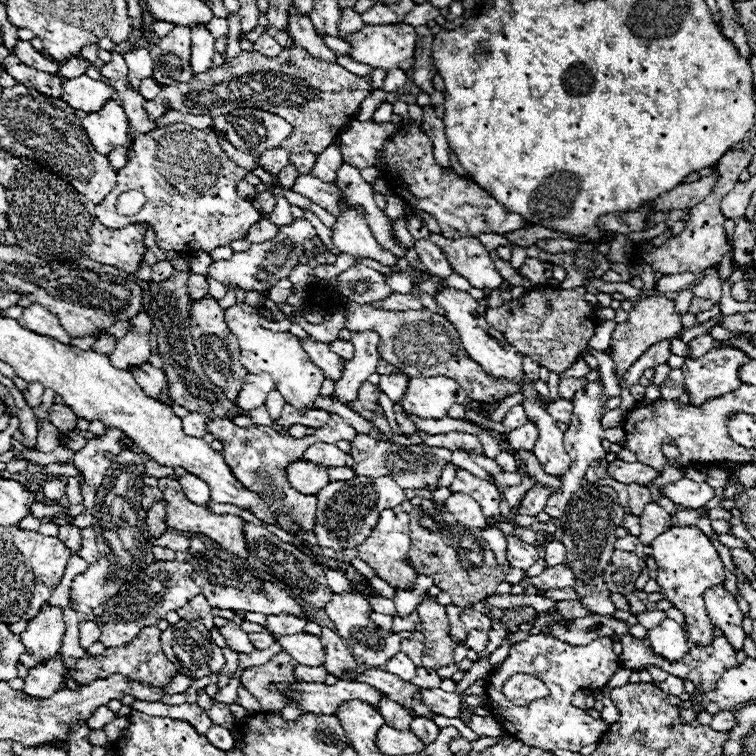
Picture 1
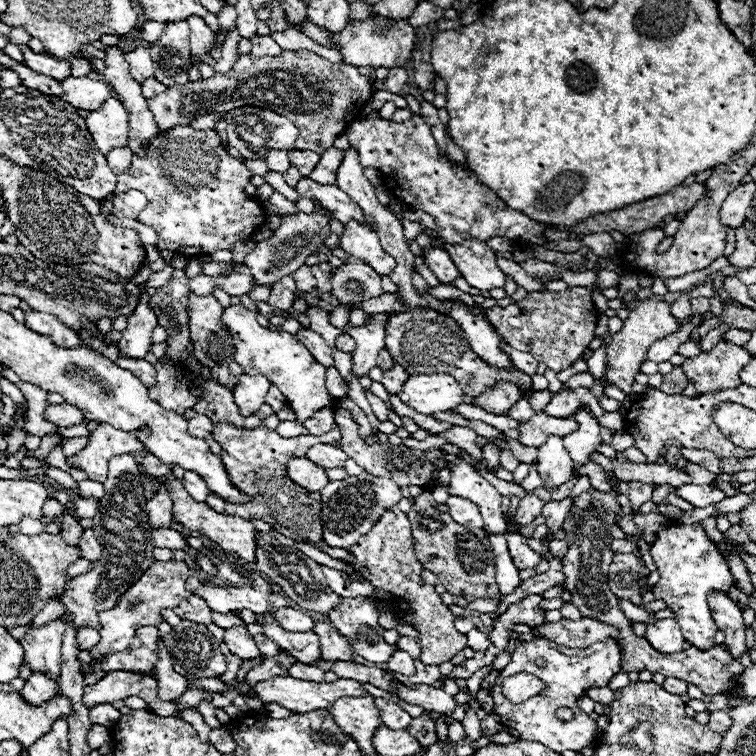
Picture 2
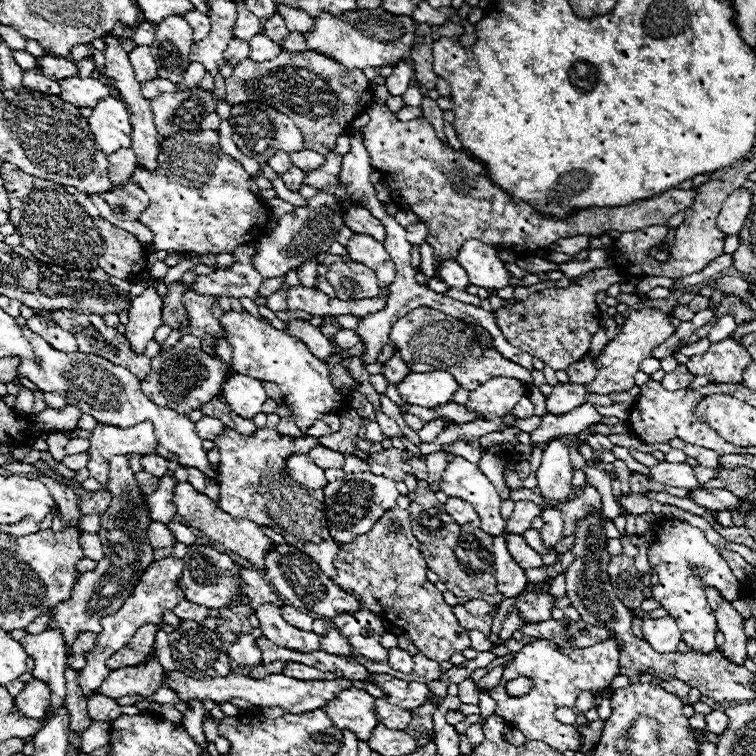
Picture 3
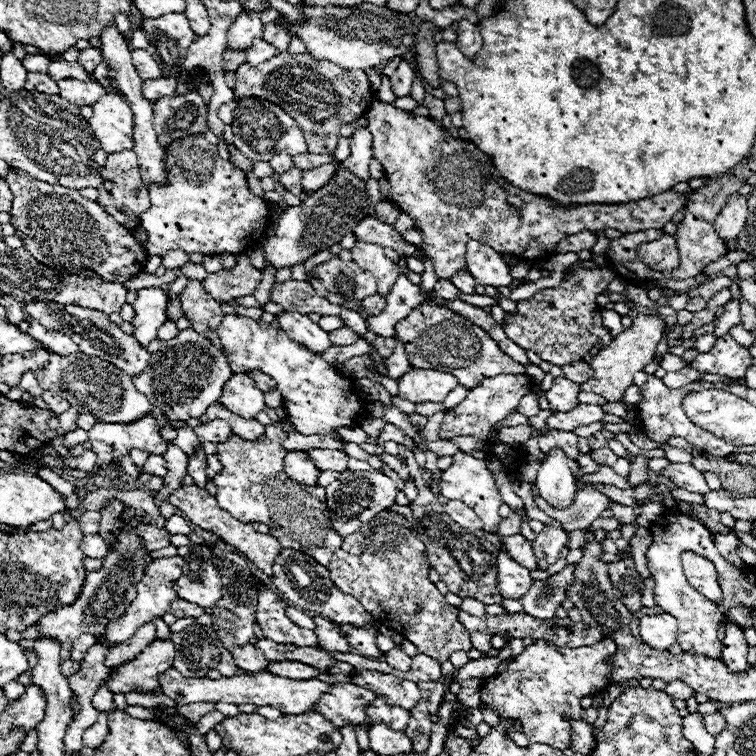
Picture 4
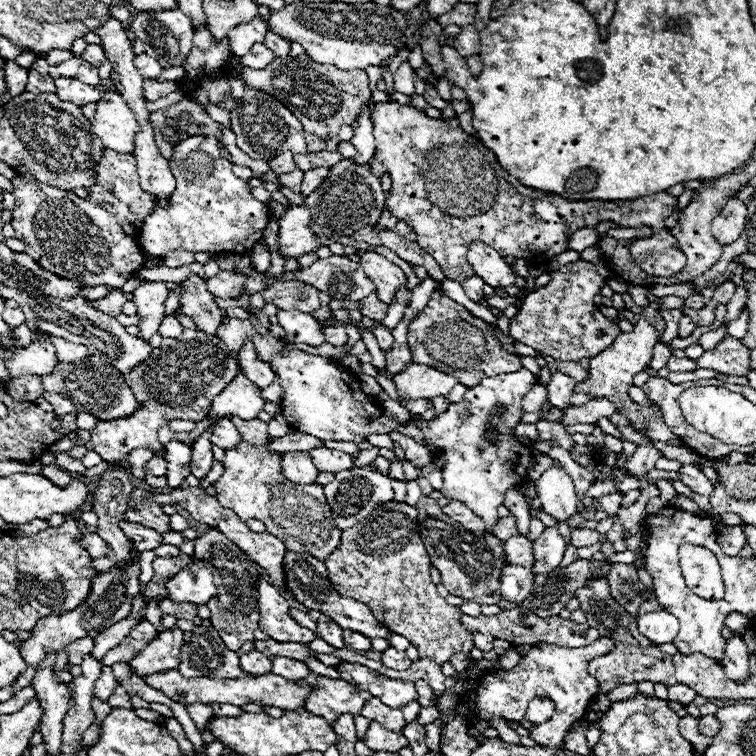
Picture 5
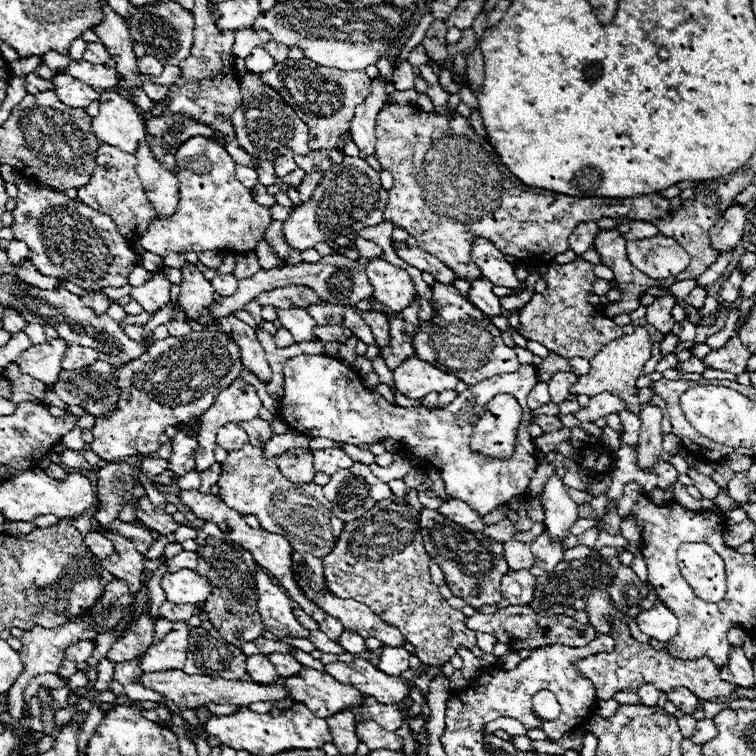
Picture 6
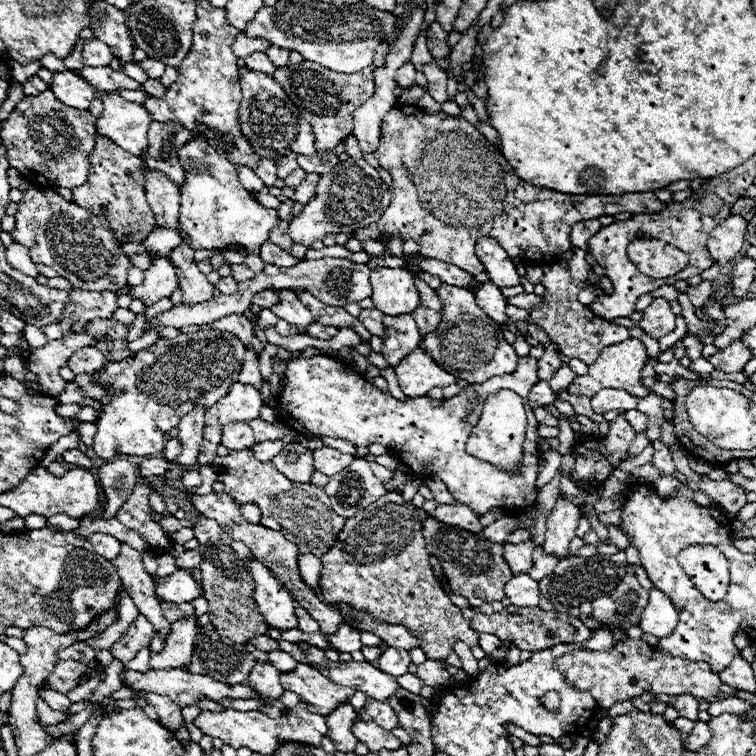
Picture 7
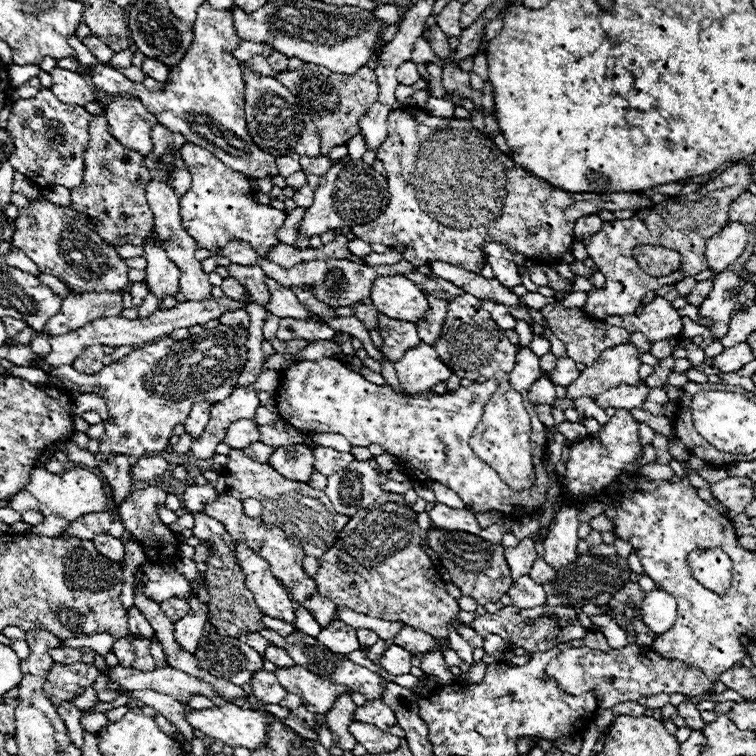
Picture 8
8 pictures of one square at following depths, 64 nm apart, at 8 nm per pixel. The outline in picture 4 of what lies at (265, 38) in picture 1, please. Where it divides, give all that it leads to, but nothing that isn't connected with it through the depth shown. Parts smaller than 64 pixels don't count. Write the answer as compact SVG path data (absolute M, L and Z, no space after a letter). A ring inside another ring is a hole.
M254 40L254 44L248 48L248 52L246 52L246 64L250 64L250 66L258 66L258 64L262 64L262 62L266 62L266 60L270 60L272 56L276 56L278 54L278 50L274 48L274 46L270 46L270 44L266 44L264 40Z

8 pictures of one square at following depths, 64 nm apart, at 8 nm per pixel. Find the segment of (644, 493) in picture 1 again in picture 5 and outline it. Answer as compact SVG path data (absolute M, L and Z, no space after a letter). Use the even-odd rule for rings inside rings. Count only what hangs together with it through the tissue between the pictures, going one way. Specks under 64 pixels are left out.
M646 440L646 444L640 446L640 448L636 448L636 452L630 456L628 468L630 468L630 472L632 472L634 476L642 476L642 474L646 474L648 470L654 468L654 464L656 464L658 458L664 458L664 454L662 454L660 450L656 450L656 448Z

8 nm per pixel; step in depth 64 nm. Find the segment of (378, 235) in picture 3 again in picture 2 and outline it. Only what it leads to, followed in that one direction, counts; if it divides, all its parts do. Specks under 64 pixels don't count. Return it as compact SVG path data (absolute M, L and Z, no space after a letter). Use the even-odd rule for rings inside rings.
M302 178L296 186L296 192L302 198L310 198L310 200L320 200L326 208L330 208L330 212L336 216L336 220L340 220L342 224L348 224L350 220L356 220L360 224L370 226L376 232L374 224L368 224L368 220L364 218L364 212L358 204L354 204L338 186L322 186L322 184L314 184L310 178Z

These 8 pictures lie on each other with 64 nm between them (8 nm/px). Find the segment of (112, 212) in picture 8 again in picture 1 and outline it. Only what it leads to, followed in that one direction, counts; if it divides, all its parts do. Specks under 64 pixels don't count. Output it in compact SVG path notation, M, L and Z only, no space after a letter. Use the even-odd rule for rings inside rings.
M114 148L114 152L110 152L108 154L108 160L110 160L110 166L114 168L114 170L122 170L124 166L126 166L126 156L128 154L128 148ZM130 190L130 192L118 196L116 212L118 212L120 216L134 216L134 214L138 214L138 212L142 210L144 204L146 204L144 194L140 194L138 190Z

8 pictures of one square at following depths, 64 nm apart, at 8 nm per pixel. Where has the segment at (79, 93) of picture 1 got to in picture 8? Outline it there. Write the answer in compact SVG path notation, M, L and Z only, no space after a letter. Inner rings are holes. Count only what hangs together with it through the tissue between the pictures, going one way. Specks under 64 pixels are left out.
M54 68L50 72L50 76L52 76L52 88L50 90L64 104L84 106L86 102L92 102L96 98L90 84L78 72L70 72L70 70L64 70L64 68Z

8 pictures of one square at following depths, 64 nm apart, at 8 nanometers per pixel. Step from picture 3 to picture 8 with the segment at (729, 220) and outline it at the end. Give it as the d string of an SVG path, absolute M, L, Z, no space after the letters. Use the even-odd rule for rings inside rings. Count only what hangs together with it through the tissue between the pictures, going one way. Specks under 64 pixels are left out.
M728 224L718 236L710 238L706 244L706 262L708 270L714 274L726 270L746 248L748 242L748 230L742 224Z

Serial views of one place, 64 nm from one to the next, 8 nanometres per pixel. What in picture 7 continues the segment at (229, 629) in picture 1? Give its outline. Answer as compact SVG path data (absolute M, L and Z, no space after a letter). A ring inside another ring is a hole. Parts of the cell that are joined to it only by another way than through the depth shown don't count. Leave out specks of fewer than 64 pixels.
M258 662L254 666L254 672L250 672L248 684L264 698L264 700L280 700L284 694L284 688L280 684L280 672L272 664Z

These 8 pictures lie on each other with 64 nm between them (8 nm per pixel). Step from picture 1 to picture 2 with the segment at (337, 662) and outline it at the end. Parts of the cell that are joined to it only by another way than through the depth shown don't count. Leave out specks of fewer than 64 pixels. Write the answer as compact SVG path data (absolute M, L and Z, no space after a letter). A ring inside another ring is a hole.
M315 622L313 631L320 636L322 658L326 660L352 660L354 652L348 640L338 634L338 630L330 623Z

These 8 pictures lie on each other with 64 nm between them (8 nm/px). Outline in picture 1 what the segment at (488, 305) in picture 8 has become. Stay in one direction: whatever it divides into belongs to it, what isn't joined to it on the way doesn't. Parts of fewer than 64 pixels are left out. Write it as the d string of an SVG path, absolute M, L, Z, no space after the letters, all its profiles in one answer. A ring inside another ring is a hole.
M416 240L416 246L414 246L416 254L418 254L418 260L420 264L434 276L438 278L448 278L454 270L450 266L450 262L446 260L444 252L432 244L430 240Z

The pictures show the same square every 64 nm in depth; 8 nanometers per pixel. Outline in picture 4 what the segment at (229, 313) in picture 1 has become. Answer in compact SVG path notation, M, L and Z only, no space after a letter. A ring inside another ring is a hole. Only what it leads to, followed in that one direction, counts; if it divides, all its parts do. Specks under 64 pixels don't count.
M226 314L218 326L218 336L226 348L226 356L234 374L260 368L276 380L284 398L288 420L306 436L330 434L340 438L340 428L360 428L360 418L366 414L366 402L352 378L338 374L334 366L312 354L298 342L290 340L284 330L274 330L270 324L258 324L240 314Z

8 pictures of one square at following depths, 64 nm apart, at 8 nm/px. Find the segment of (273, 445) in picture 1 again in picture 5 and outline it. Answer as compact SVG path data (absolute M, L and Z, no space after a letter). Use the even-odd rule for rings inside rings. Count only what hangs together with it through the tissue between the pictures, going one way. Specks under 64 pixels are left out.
M276 414L276 416L268 422L268 438L272 440L272 438L278 438L278 436L284 436L286 432L290 432L290 426L286 424L286 420L284 420L280 414ZM248 442L226 450L226 458L222 460L224 474L214 484L216 498L224 508L234 510L242 520L260 520L270 534L284 540L288 550L298 554L306 552L324 562L324 558L338 548L342 530L332 520L322 486L302 486L286 480L280 468L280 456L282 454L268 452L266 446L252 446Z

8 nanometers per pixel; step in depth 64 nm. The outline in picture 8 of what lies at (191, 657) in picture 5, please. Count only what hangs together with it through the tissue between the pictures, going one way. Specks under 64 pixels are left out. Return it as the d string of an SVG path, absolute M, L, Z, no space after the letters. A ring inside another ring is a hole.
M222 634L202 636L196 656L202 668L210 670L218 678L230 680L236 686L248 686L254 672L264 668L262 656L256 650Z

